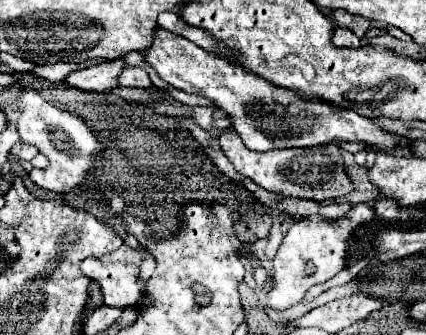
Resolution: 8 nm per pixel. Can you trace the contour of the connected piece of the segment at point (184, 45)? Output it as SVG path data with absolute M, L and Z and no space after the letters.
M155 30L155 42L151 42L151 46L147 46L147 50L141 50L145 62L155 68L155 72L159 74L159 78L163 82L167 82L169 86L177 88L177 90L185 90L189 94L199 94L205 96L209 100L215 102L217 108L221 108L233 122L237 134L241 136L243 144L249 150L257 150L257 152L267 152L267 150L275 150L275 148L311 148L311 146L325 146L325 144L333 144L333 142L363 142L367 148L365 150L373 150L373 152L395 152L399 146L399 138L387 130L383 130L381 126L377 126L371 118L363 118L353 110L343 110L343 108L335 108L327 102L305 102L301 100L295 92L285 90L285 88L277 88L269 82L265 82L263 78L245 72L241 66L233 66L229 60L219 58L215 54L207 54L207 50L195 46L193 42L175 36L167 30Z

